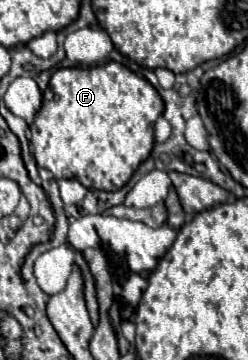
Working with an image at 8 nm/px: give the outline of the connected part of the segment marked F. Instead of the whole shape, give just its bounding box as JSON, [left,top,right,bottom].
[30,61,164,191]

